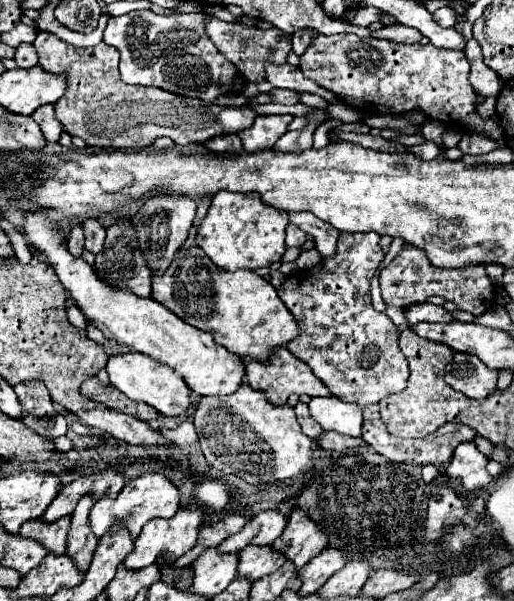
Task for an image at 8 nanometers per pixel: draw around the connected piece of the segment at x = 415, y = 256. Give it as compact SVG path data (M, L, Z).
M404 246L402 252L380 272L380 290L384 304L398 308L426 302L430 296L442 296L444 300L456 302L460 310L480 316L496 304L496 292L484 272L484 266L464 266L458 270L436 268L428 262L426 254L414 246Z

